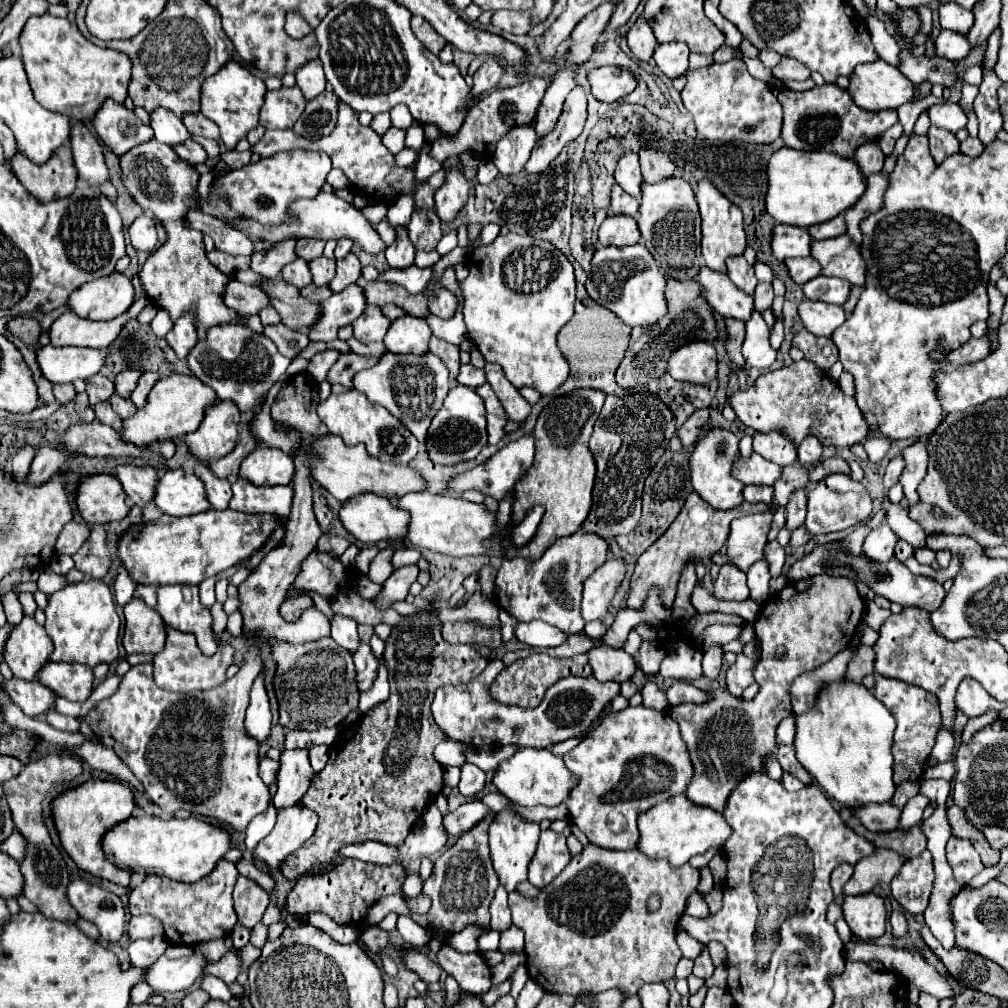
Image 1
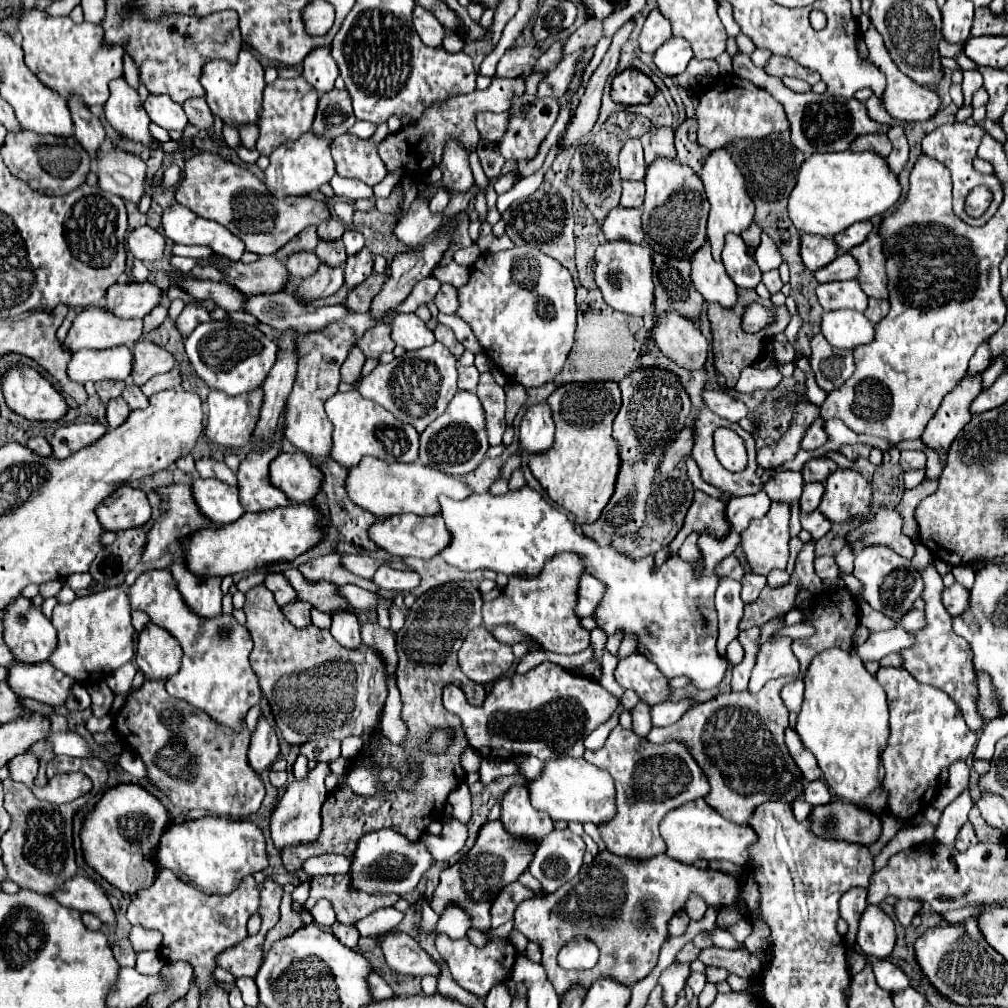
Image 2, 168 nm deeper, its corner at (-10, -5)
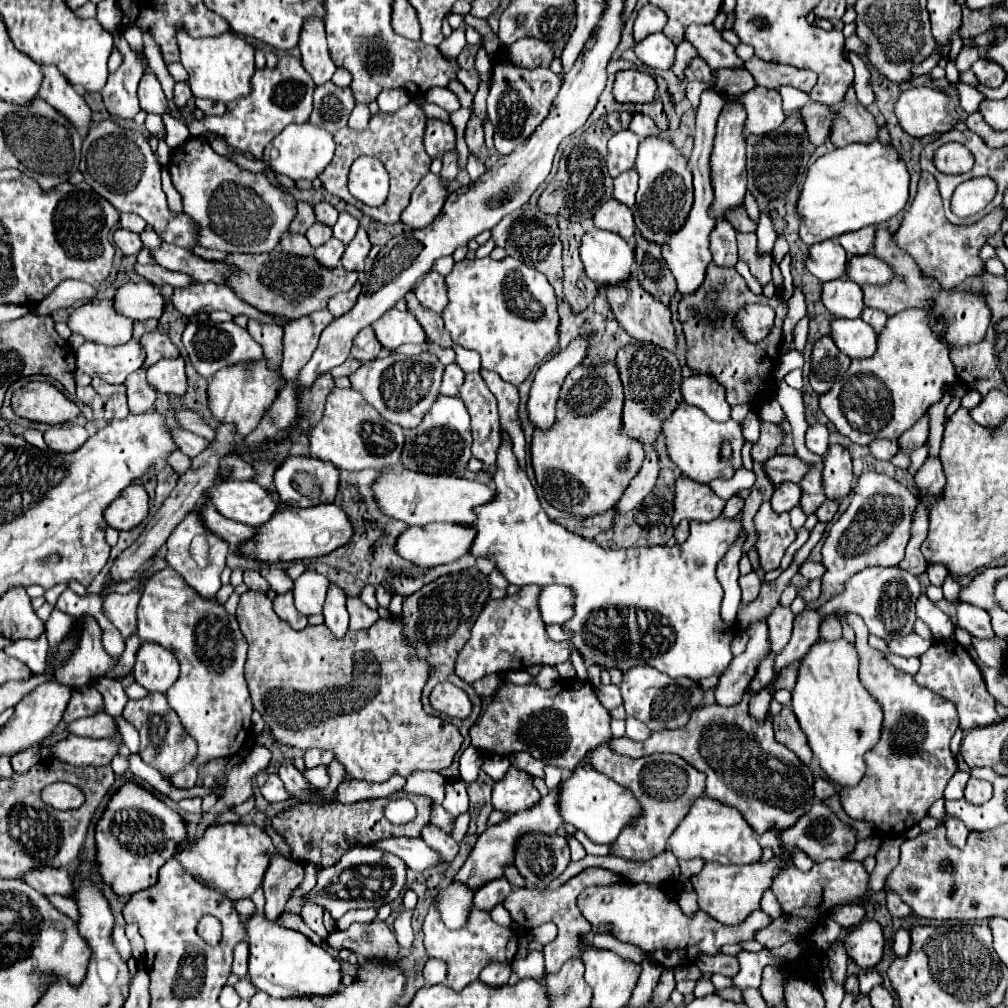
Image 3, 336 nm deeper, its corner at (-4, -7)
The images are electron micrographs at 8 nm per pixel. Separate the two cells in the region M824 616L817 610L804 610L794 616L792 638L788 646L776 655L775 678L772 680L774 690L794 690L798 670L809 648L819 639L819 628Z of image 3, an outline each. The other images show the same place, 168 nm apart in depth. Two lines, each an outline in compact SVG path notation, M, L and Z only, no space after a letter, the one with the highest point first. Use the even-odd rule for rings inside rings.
M804 610L794 616L792 638L788 646L776 655L775 674L778 674L789 663L803 658L809 648L819 639L819 628L824 616L817 614L817 610Z
M803 658L789 663L778 674L775 674L775 678L772 680L774 690L786 689L790 692L794 690L796 680L798 677L798 670Z

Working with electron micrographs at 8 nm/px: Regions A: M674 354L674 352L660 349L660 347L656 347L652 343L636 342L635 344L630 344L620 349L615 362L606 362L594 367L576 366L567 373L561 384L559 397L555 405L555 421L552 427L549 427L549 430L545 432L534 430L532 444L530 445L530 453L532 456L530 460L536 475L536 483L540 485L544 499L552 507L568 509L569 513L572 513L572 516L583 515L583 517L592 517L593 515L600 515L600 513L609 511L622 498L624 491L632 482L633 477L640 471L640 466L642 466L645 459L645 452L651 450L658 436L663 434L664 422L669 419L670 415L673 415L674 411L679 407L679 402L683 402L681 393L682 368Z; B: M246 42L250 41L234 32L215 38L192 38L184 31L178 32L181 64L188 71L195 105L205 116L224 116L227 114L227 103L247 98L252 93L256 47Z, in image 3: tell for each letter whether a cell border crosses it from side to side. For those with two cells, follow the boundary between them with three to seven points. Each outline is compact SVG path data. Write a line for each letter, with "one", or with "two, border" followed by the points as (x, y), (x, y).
A: two, border (615, 362), (623, 392), (619, 430), (623, 434), (634, 438), (645, 451)
B: two, border (196, 98), (207, 98), (210, 101), (220, 101), (226, 104)

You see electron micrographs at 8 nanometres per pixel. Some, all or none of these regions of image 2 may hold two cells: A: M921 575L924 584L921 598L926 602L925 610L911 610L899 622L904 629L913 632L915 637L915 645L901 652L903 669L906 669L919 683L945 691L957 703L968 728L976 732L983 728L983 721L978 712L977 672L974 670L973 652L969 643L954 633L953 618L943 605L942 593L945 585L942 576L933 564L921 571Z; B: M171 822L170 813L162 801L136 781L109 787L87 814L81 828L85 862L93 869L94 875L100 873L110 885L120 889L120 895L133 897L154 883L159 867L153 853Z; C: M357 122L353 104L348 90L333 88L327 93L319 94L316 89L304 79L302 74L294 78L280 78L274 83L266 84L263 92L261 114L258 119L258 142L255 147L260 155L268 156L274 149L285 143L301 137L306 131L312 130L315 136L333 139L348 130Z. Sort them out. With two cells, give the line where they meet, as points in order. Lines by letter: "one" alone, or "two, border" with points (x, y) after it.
A: two, border (925, 610), (925, 626), (913, 632)
B: one
C: two, border (319, 94), (315, 112), (311, 129)

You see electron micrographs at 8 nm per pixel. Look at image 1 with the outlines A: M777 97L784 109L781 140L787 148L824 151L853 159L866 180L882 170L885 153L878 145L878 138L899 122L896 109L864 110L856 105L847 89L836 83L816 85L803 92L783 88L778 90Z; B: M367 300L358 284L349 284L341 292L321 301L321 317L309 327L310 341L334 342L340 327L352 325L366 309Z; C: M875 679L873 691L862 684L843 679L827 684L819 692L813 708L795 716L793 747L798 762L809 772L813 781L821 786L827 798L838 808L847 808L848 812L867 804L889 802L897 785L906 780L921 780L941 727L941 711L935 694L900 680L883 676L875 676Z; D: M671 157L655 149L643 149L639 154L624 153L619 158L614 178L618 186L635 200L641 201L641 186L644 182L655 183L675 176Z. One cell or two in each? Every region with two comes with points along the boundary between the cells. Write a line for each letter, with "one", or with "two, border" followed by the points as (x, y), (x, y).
A: two, border (877, 141), (873, 140), (862, 143), (855, 150), (853, 158)
B: one
C: two, border (873, 691), (895, 721), (890, 750), (892, 779), (897, 784)
D: two, border (639, 154), (638, 161), (644, 181)

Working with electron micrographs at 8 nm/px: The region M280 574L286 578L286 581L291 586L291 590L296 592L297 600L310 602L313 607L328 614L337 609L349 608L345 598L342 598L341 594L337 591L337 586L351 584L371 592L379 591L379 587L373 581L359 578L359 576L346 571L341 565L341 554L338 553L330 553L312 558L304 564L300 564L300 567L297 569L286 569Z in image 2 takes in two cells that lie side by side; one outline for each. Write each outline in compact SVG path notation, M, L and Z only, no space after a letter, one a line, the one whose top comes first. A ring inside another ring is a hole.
M330 553L318 556L300 564L297 568L302 577L310 583L328 581L336 586L345 584L357 585L371 592L379 591L373 581L354 575L341 565L341 554Z
M293 568L280 574L286 578L291 590L296 592L297 600L310 602L313 607L328 614L337 609L349 608L345 598L337 591L337 586L328 581L310 583L302 577L298 569Z

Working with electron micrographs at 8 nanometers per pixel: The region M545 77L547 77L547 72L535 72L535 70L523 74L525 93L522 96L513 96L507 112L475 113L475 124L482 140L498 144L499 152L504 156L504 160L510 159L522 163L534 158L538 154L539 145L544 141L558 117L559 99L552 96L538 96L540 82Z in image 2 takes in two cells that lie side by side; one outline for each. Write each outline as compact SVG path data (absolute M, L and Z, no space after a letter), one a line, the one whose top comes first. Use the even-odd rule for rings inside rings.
M530 70L527 74L523 74L525 93L522 96L513 96L507 110L509 124L507 124L505 136L502 136L502 140L497 143L504 160L510 159L514 162L522 163L534 158L538 154L539 145L544 141L558 117L559 99L552 96L538 96L540 82L545 77L547 77L547 72L535 72L535 70Z
M478 112L475 113L475 124L482 140L497 144L505 136L509 113Z

